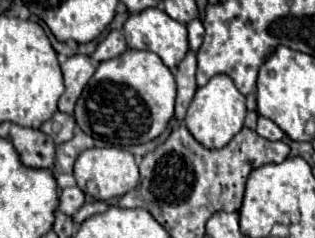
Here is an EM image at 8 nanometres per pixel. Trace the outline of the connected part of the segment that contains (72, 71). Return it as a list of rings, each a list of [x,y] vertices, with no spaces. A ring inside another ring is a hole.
[[[70,55],[62,63],[62,75],[64,75],[66,91],[58,101],[58,109],[60,111],[64,111],[64,113],[72,113],[74,111],[74,105],[76,105],[84,85],[92,77],[92,73],[94,73],[94,65],[92,65],[88,55]]]

